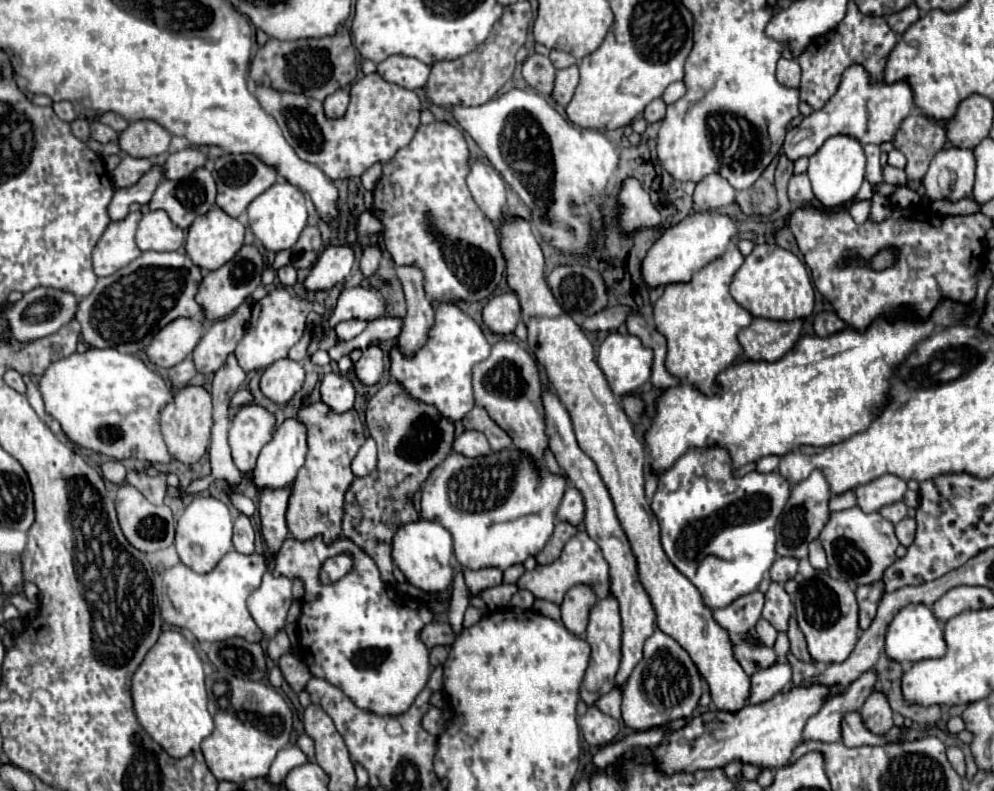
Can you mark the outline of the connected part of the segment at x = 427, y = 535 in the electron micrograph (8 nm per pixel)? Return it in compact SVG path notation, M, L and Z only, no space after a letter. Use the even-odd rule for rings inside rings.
M421 518L417 522L403 524L403 528L395 532L393 550L391 550L393 564L405 574L409 584L413 584L423 592L439 594L451 586L453 582L453 568L449 564L451 556L453 556L453 538L447 532L447 528L443 528L441 524Z

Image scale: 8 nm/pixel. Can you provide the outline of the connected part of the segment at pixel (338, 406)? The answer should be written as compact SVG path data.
M331 372L321 382L321 402L327 404L335 414L343 414L353 408L355 388L347 376Z

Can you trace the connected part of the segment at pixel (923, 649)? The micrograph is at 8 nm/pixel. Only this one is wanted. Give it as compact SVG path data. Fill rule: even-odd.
M909 604L901 608L887 626L885 654L895 662L919 662L927 658L941 658L945 654L943 626L933 616L931 608L927 608L925 604Z

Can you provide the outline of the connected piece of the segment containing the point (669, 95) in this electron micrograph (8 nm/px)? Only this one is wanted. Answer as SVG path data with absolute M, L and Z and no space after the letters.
M673 82L665 92L663 92L663 102L665 104L673 104L675 100L679 100L685 94L685 84L683 82Z

